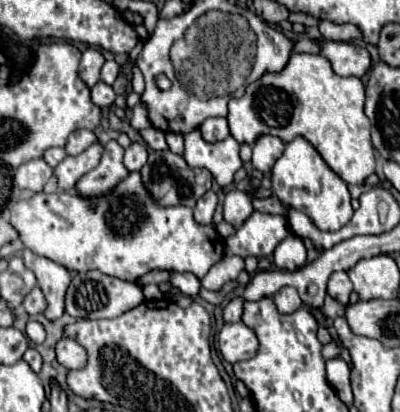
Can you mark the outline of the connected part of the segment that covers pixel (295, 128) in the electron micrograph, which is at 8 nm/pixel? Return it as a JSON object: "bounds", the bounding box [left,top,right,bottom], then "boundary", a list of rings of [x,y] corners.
{"bounds":[229,53,375,185],"boundary":[[[293,53],[281,73],[265,73],[259,81],[251,83],[241,99],[229,101],[229,129],[239,143],[253,143],[257,135],[271,133],[283,141],[291,141],[297,135],[305,137],[323,157],[323,161],[349,185],[363,185],[363,181],[375,173],[375,149],[371,145],[371,123],[363,113],[365,87],[357,77],[339,77],[333,73],[331,63],[323,55]]]}

